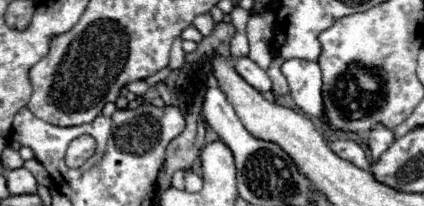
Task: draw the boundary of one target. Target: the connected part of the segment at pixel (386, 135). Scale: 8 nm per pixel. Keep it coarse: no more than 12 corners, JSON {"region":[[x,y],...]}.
{"region":[[384,124],[368,130],[368,148],[374,160],[394,142],[394,130]]}

